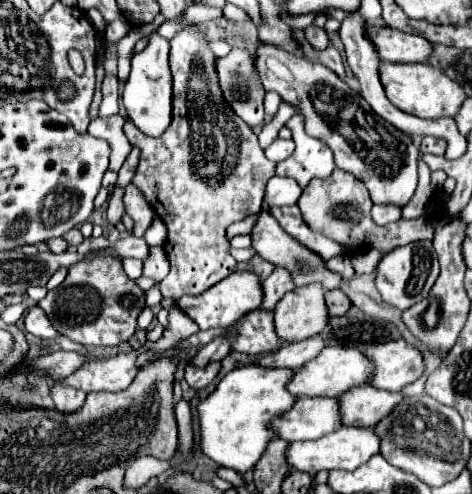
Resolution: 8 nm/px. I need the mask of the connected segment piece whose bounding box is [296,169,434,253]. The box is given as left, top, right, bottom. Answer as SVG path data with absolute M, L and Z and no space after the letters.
M334 169L332 175L324 181L312 179L306 185L306 189L302 191L296 205L302 211L304 223L312 231L318 231L318 233L334 239L336 243L340 243L346 249L346 253L352 253L352 251L358 251L364 247L372 247L372 249L378 249L384 253L390 247L406 245L406 243L412 243L418 239L432 239L432 233L434 233L430 217L426 217L426 215L420 219L399 219L386 226L376 225L370 217L370 209L374 203L370 199L370 193L366 191L366 185L342 169Z

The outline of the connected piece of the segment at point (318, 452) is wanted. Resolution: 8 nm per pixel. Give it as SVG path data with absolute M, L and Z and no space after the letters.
M342 427L330 435L322 435L320 439L314 439L314 441L292 443L286 451L286 457L294 469L316 475L322 469L354 471L356 467L366 463L376 453L380 453L380 437L376 435L376 431L372 427Z

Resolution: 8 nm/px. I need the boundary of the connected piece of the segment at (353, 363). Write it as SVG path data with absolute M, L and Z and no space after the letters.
M324 347L316 359L310 361L310 365L304 365L302 371L290 381L290 391L298 397L338 397L354 387L360 387L370 381L374 373L374 363L358 349L348 347Z

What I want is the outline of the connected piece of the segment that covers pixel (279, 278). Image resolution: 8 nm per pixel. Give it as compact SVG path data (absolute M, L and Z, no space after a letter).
M276 267L272 275L264 281L264 291L266 299L262 303L262 309L274 309L276 303L284 297L286 291L292 291L296 285L290 279L290 273L284 267Z

